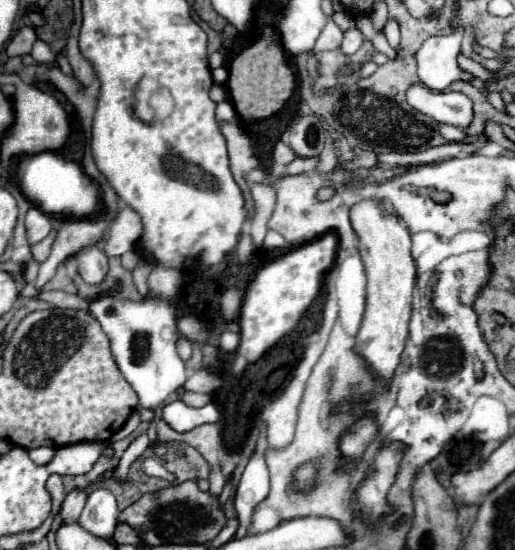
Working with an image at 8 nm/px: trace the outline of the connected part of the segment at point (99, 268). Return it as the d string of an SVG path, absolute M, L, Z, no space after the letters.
M89 247L69 259L77 261L77 271L85 283L101 283L107 275L107 255L99 247Z

